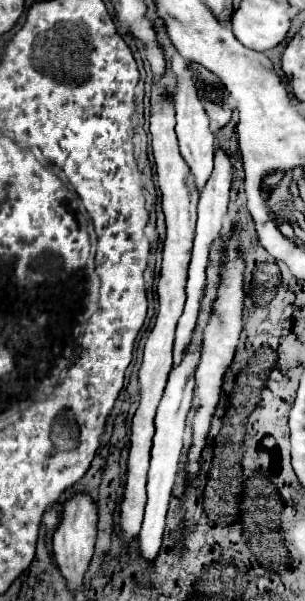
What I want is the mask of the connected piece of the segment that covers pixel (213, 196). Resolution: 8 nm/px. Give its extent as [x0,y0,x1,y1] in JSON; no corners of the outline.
[175,143,233,363]

